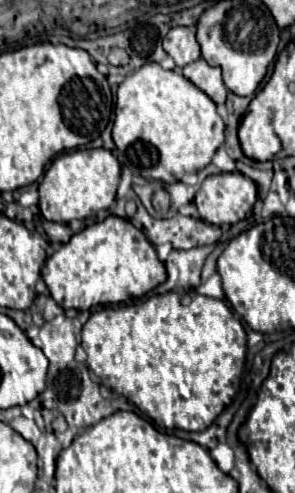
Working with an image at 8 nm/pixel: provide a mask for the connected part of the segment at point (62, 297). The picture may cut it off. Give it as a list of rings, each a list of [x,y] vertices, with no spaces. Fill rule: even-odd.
[[[110,215],[102,223],[86,227],[62,245],[42,267],[42,279],[52,299],[62,309],[86,311],[94,305],[124,303],[144,297],[166,281],[166,267],[158,259],[154,245],[130,221]]]

